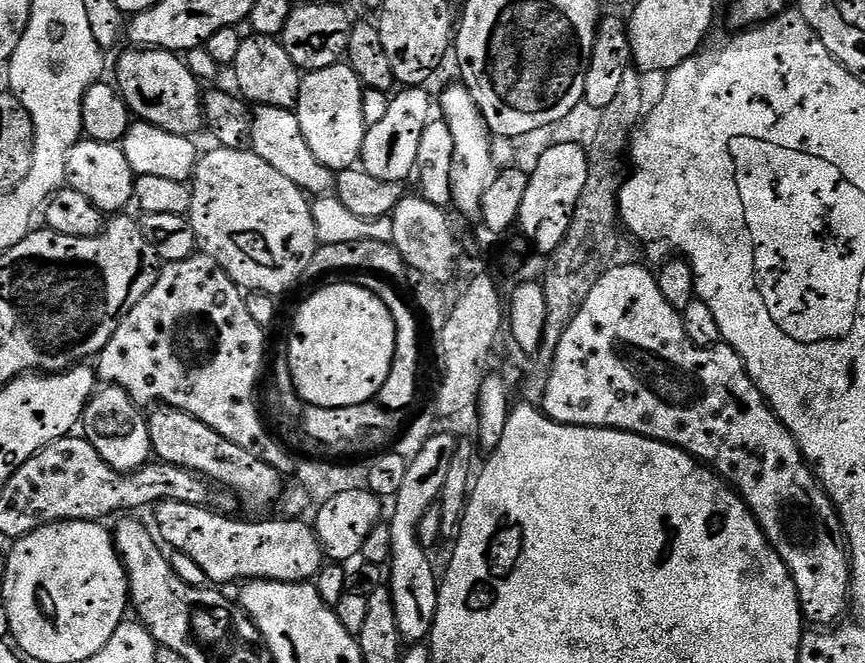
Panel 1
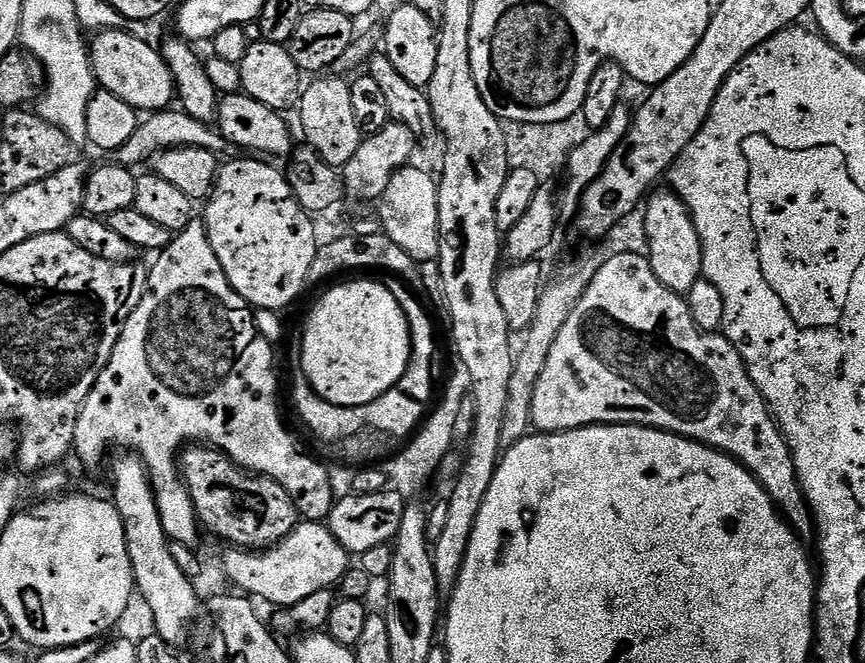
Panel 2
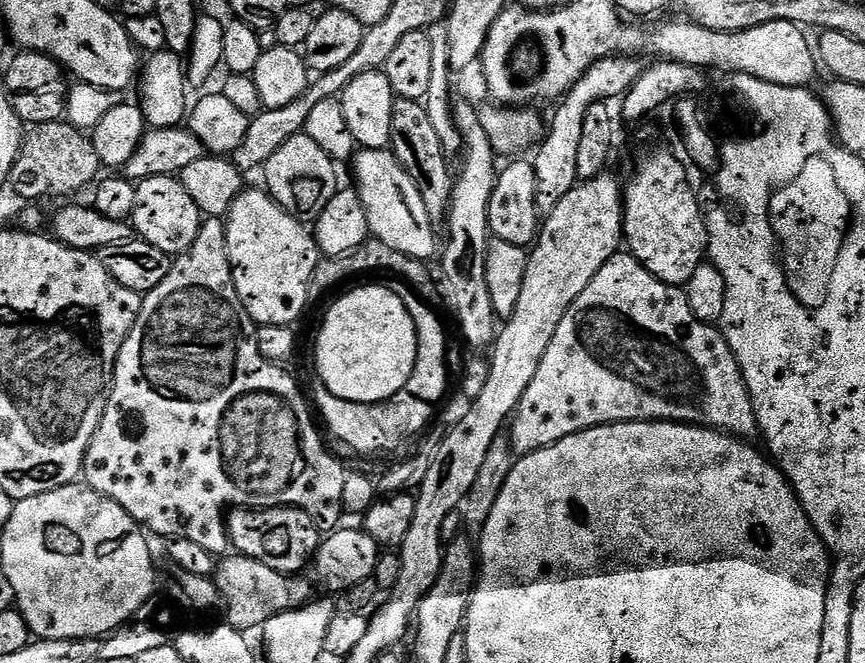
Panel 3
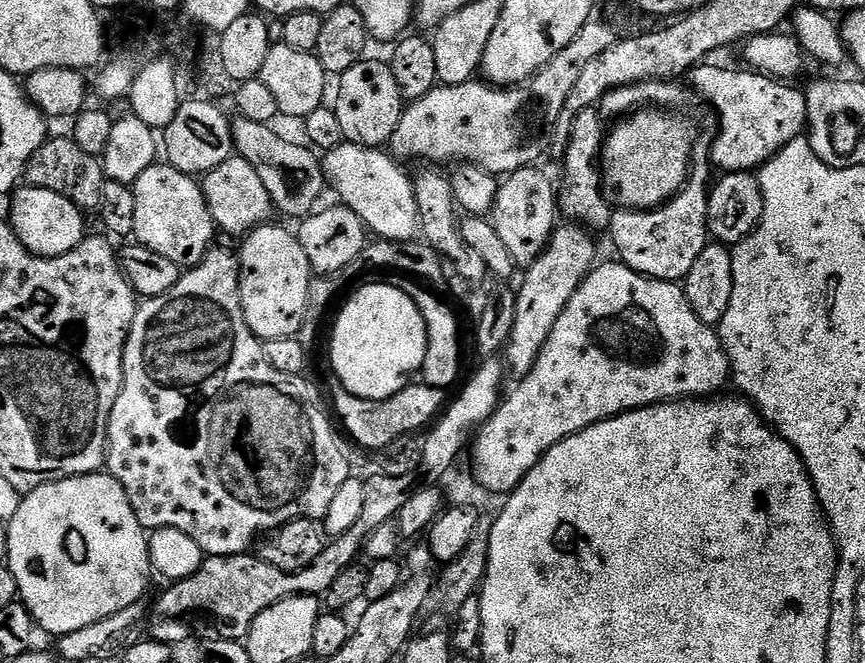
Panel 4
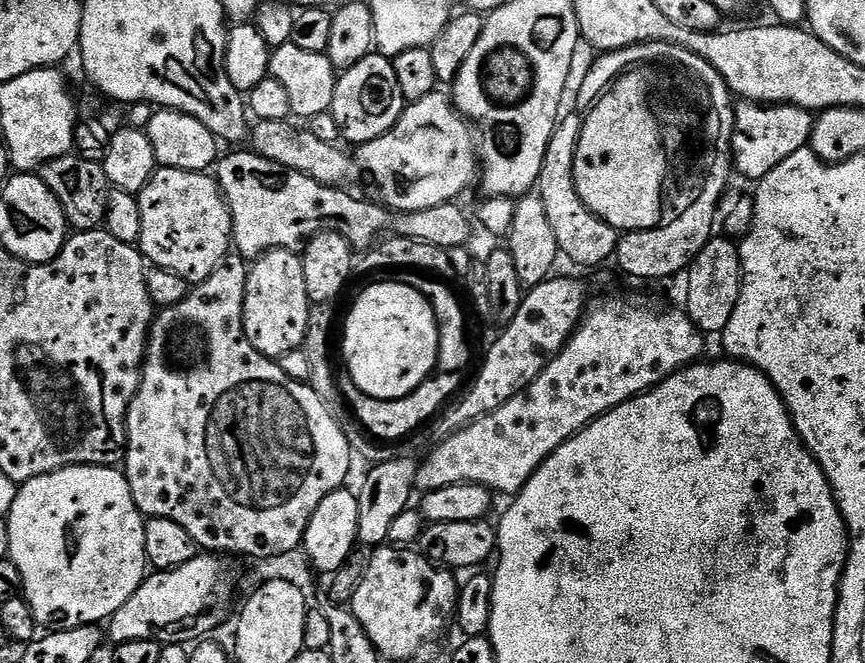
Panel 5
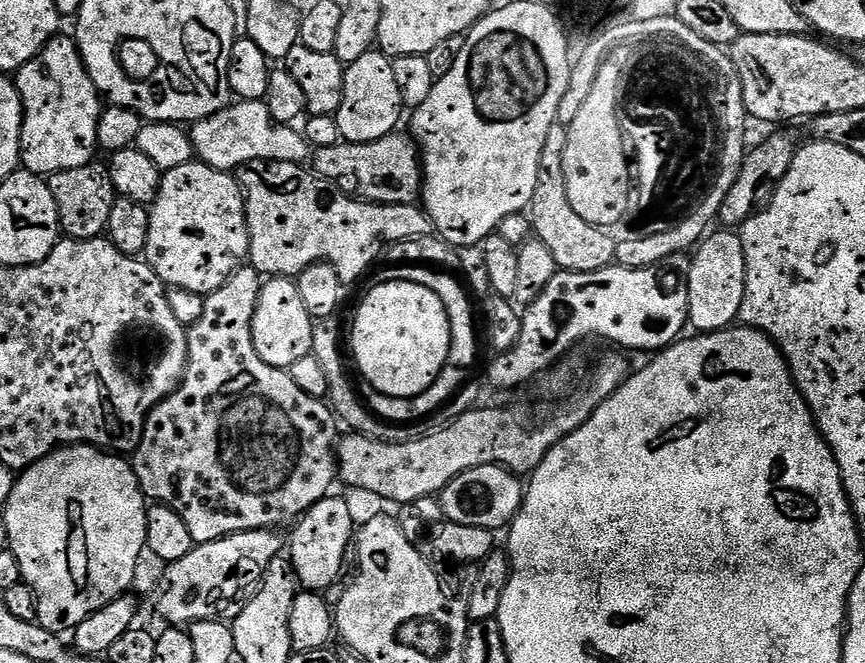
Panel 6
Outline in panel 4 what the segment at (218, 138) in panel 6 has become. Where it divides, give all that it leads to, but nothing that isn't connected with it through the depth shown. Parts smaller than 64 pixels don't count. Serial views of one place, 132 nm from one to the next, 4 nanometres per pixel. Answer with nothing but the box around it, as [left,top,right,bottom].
[322,142,420,242]

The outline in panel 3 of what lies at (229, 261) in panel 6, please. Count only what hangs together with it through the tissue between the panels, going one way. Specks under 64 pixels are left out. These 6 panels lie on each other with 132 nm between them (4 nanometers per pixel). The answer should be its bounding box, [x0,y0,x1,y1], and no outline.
[130,176,202,258]

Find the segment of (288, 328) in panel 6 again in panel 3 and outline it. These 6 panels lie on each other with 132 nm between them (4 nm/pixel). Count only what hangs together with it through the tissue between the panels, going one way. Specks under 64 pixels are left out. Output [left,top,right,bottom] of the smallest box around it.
[224,186,321,326]

